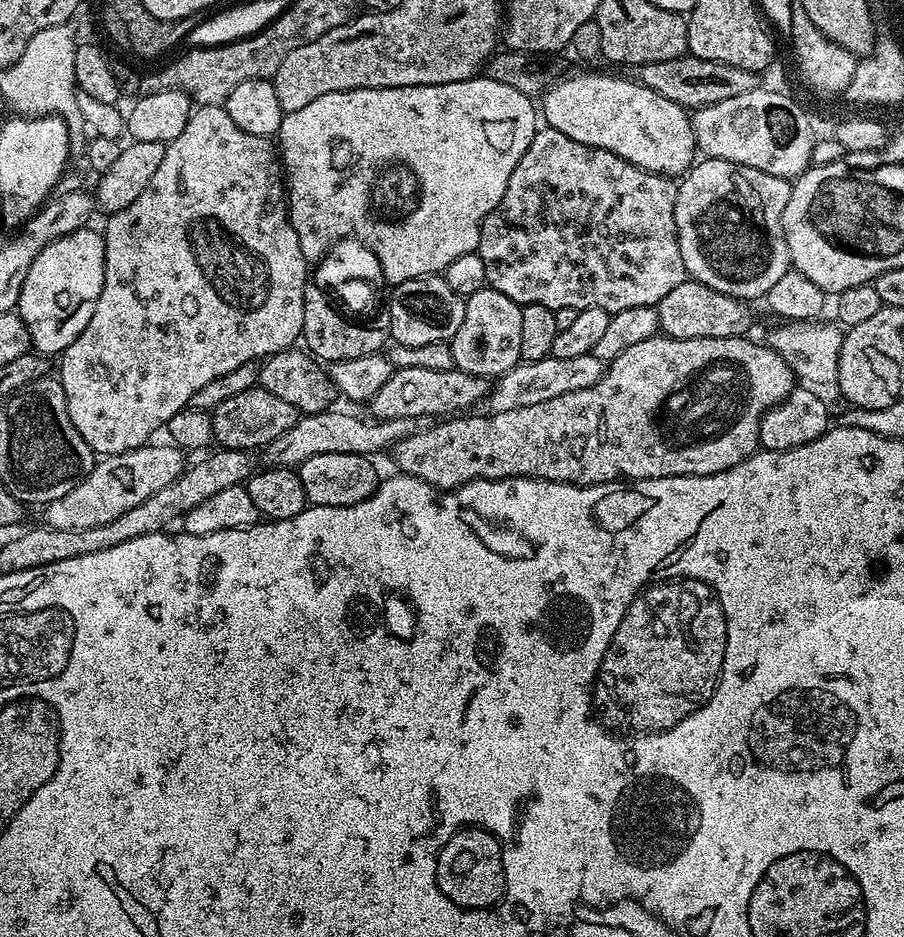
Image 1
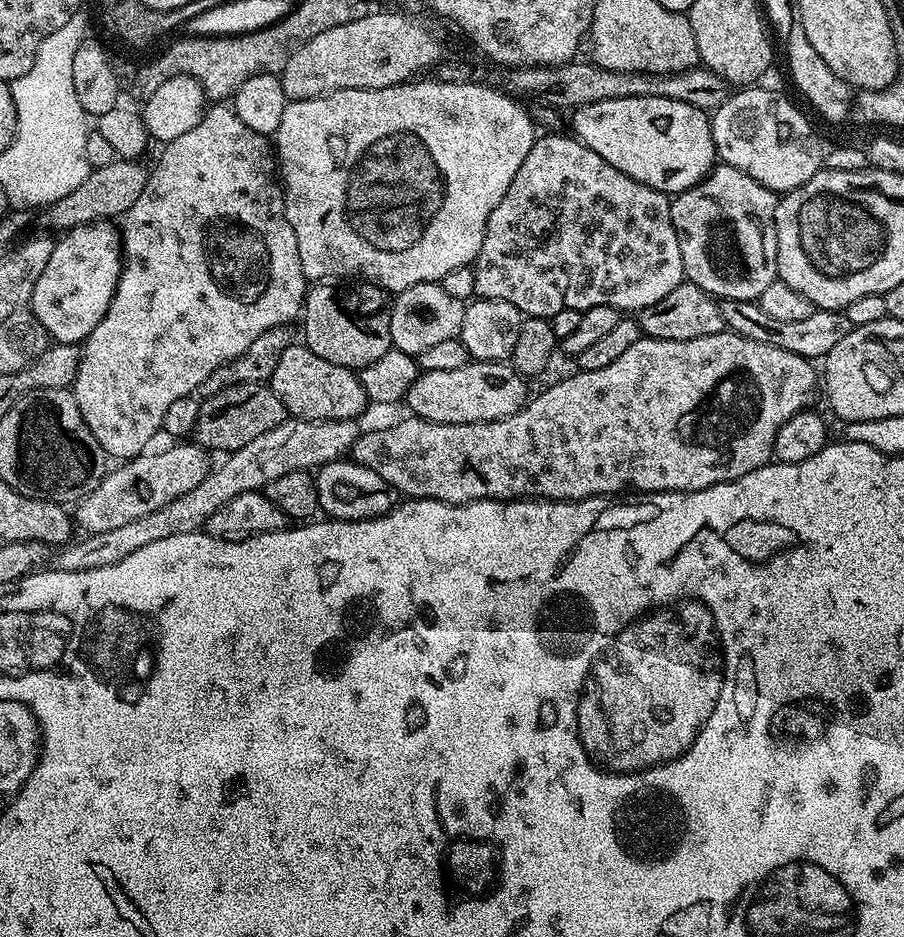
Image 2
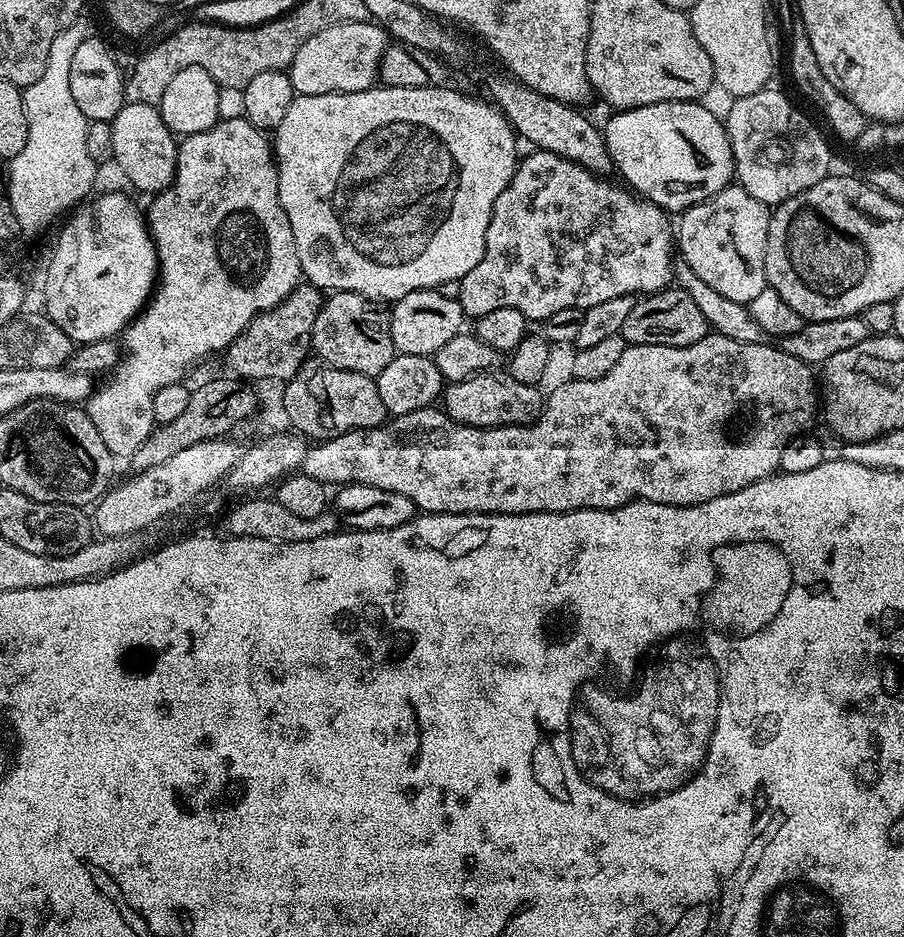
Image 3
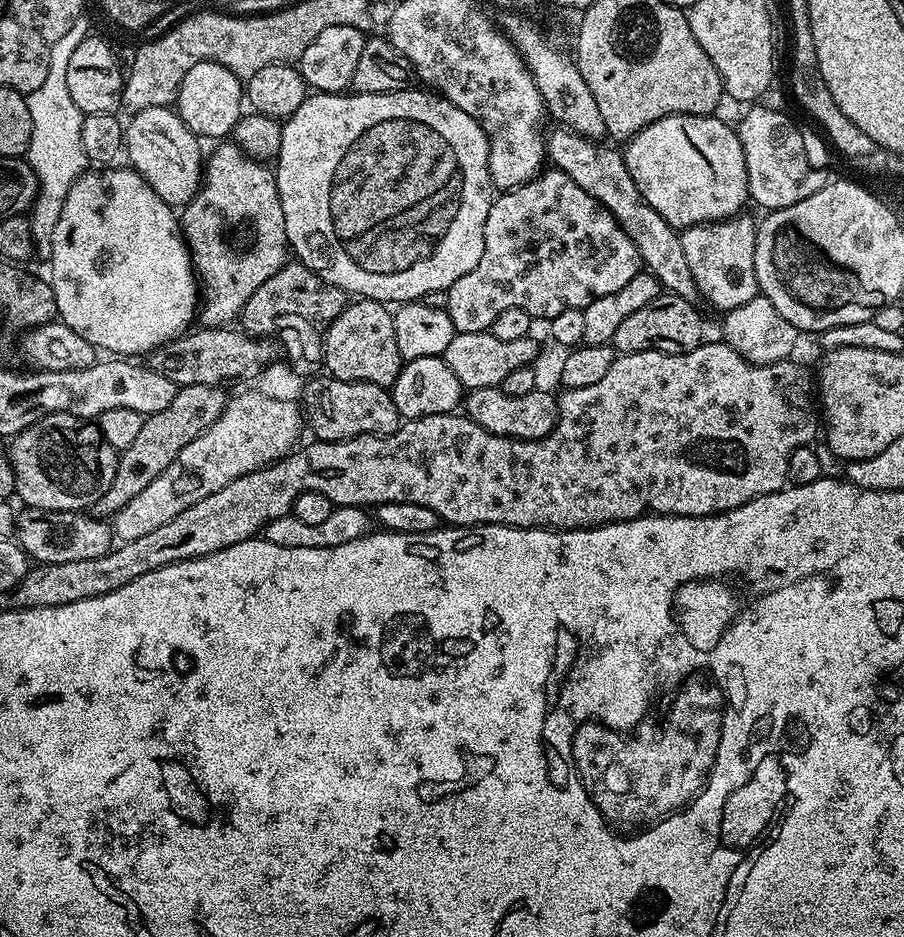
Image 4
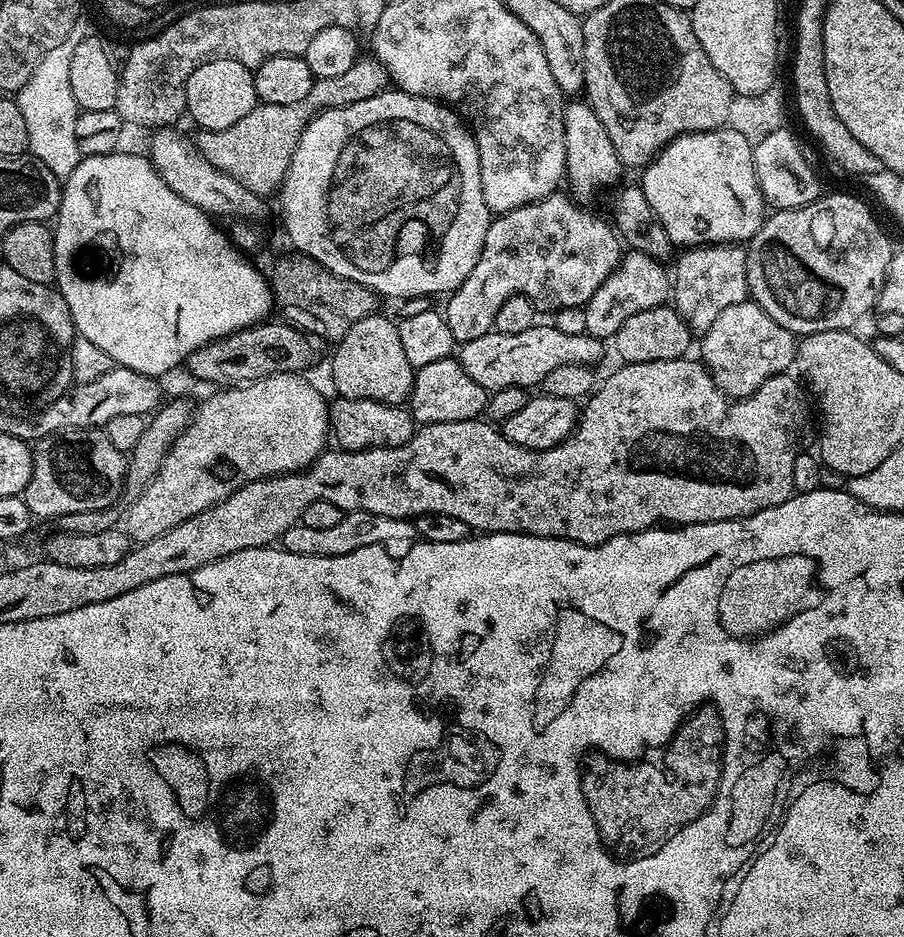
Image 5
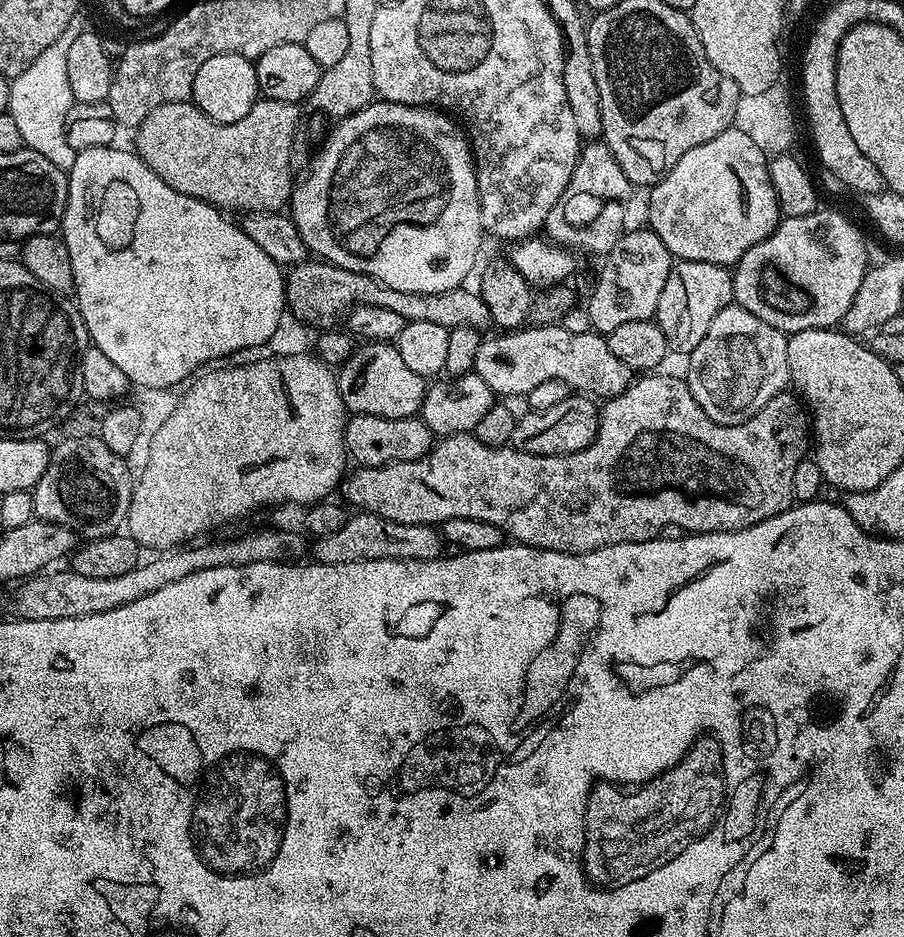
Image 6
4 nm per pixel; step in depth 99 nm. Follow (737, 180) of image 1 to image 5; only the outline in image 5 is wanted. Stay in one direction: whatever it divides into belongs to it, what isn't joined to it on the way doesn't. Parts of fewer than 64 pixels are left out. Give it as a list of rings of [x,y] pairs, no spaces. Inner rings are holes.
[[[705,244],[698,248],[685,248],[679,256],[670,284],[670,300],[676,313],[688,323],[693,333],[708,332],[710,326],[714,326],[714,318],[718,318],[726,306],[738,306],[738,302],[749,299],[746,282],[748,253],[741,245]]]

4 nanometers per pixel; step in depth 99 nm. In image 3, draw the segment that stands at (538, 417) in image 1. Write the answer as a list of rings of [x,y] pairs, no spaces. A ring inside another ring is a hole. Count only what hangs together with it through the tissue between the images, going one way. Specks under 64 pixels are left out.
[[[712,332],[690,346],[638,346],[630,344],[622,350],[622,358],[602,378],[577,380],[568,378],[552,393],[547,393],[540,415],[531,424],[511,424],[497,428],[475,428],[454,422],[439,407],[414,410],[410,414],[393,416],[379,428],[363,428],[335,436],[332,440],[322,440],[309,447],[302,465],[303,475],[318,478],[325,486],[343,486],[345,484],[365,484],[378,486],[378,490],[394,490],[410,498],[421,513],[445,512],[446,514],[466,514],[482,512],[484,514],[530,514],[531,512],[573,512],[587,508],[620,508],[633,500],[649,500],[655,504],[670,506],[698,506],[722,494],[734,494],[754,482],[762,482],[768,476],[780,472],[782,450],[790,438],[807,433],[812,419],[818,416],[818,380],[812,377],[813,369],[798,358],[784,352],[783,347],[765,342],[734,342],[722,334]]]

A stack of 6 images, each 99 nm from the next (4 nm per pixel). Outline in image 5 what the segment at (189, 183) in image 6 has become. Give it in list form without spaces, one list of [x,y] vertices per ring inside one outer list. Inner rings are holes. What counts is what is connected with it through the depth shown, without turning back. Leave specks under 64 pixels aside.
[[[361,55],[356,64],[346,70],[346,74],[338,74],[338,78],[316,80],[310,94],[306,94],[302,102],[294,102],[290,106],[257,103],[250,114],[234,122],[234,126],[226,126],[226,130],[217,132],[201,131],[194,143],[199,152],[218,170],[242,182],[246,190],[268,198],[271,192],[272,195],[279,193],[280,185],[286,178],[286,170],[290,170],[298,138],[302,138],[302,130],[306,130],[311,120],[328,108],[366,102],[366,98],[374,98],[379,92],[385,91],[389,84],[390,77],[384,63],[376,59],[375,55]]]

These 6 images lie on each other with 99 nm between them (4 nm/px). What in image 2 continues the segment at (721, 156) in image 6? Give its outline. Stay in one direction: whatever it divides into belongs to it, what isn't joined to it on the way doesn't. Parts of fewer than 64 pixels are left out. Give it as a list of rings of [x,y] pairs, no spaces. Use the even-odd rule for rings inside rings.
[[[647,96],[646,98],[610,98],[606,102],[594,102],[590,106],[582,106],[575,109],[571,116],[573,128],[571,128],[571,131],[577,140],[581,140],[587,148],[594,150],[594,154],[602,154],[602,158],[606,158],[606,162],[610,162],[610,166],[614,166],[614,170],[622,170],[622,174],[634,178],[634,182],[642,182],[646,186],[650,186],[654,190],[665,194],[679,194],[690,190],[711,173],[718,160],[714,138],[712,137],[712,122],[709,113],[703,108],[686,106],[686,102],[674,102],[674,98],[654,98],[653,96]]]

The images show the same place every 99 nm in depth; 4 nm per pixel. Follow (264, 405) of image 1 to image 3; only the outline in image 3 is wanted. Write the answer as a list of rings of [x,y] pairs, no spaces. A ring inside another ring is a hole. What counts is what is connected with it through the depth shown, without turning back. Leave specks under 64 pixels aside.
[[[227,378],[228,380],[208,380],[201,388],[191,389],[192,397],[186,402],[186,411],[174,422],[157,424],[152,429],[150,438],[142,442],[142,446],[130,457],[130,464],[136,470],[162,466],[174,454],[186,450],[186,446],[198,446],[198,442],[207,440],[219,440],[231,437],[232,431],[239,424],[244,424],[256,412],[256,392],[251,383],[239,378]]]

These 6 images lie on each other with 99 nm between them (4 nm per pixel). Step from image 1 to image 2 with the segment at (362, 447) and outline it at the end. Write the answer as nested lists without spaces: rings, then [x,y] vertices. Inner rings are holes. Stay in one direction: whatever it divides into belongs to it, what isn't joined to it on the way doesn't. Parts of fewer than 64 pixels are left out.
[[[285,418],[281,424],[274,426],[274,430],[266,430],[266,434],[258,434],[258,438],[254,438],[254,442],[246,442],[246,446],[242,446],[242,450],[225,455],[221,459],[224,461],[217,468],[215,465],[209,471],[208,476],[202,478],[202,482],[198,482],[198,486],[194,486],[194,490],[186,490],[186,494],[174,498],[174,502],[166,502],[166,506],[162,506],[150,514],[142,514],[142,518],[134,518],[134,522],[126,522],[126,526],[118,526],[118,530],[94,532],[80,538],[84,540],[78,541],[79,539],[77,539],[75,542],[61,547],[57,551],[60,552],[57,556],[55,553],[54,566],[58,570],[90,570],[98,566],[117,564],[122,562],[122,558],[126,558],[126,554],[134,554],[134,550],[142,550],[142,546],[150,546],[150,542],[159,542],[162,538],[174,538],[174,534],[201,531],[206,518],[210,518],[210,514],[214,514],[214,510],[218,510],[218,506],[226,506],[226,502],[230,502],[230,498],[235,498],[238,494],[261,491],[270,482],[274,482],[274,478],[282,478],[282,474],[315,470],[324,464],[329,464],[332,460],[339,460],[345,454],[351,453],[352,443],[360,437],[361,433],[361,429],[356,426],[358,426],[356,420]]]

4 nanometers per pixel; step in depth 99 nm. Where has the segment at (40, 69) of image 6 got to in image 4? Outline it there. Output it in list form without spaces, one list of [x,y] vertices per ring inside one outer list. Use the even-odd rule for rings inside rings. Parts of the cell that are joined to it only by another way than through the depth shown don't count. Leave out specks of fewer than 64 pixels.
[[[78,19],[50,50],[46,78],[38,90],[27,93],[30,106],[30,122],[34,122],[34,130],[28,147],[27,162],[34,170],[38,191],[36,201],[32,204],[28,221],[30,230],[36,239],[35,255],[41,256],[44,262],[51,261],[54,226],[58,226],[58,214],[62,214],[62,206],[66,194],[70,194],[70,186],[79,176],[83,176],[90,161],[86,158],[86,150],[82,150],[82,122],[84,116],[74,106],[74,98],[70,98],[70,89],[66,86],[66,65],[70,63],[70,54],[74,54],[74,46],[89,35],[89,21]]]

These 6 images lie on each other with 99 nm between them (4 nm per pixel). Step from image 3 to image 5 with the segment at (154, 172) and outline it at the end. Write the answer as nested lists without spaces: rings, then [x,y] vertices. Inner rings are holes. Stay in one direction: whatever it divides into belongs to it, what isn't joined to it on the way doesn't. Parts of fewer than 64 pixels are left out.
[[[161,126],[151,133],[152,141],[146,149],[152,165],[158,170],[160,177],[186,202],[198,206],[213,217],[233,216],[236,222],[257,222],[267,214],[265,197],[254,194],[242,186],[233,176],[218,170],[197,149],[193,137],[183,136],[176,126]]]

